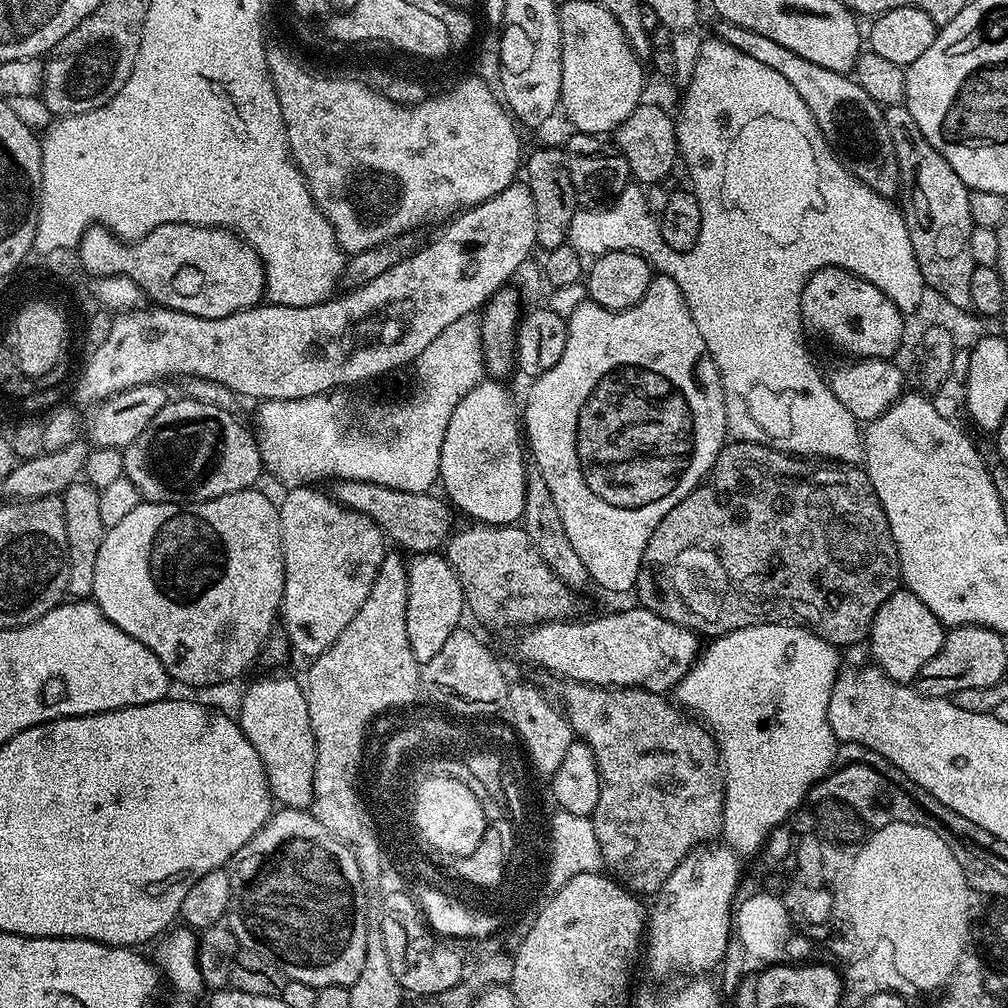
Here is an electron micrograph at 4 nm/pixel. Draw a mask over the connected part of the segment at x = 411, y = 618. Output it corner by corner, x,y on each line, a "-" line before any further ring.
439,551
413,555
407,561
407,566
406,634
410,638
410,650
414,650
418,664
423,666
442,650
446,638
450,638
450,634
454,634
461,627
460,615
465,615
466,612
464,591
447,555

